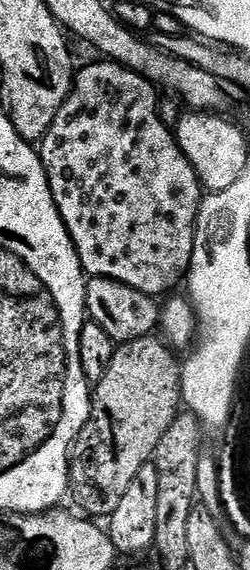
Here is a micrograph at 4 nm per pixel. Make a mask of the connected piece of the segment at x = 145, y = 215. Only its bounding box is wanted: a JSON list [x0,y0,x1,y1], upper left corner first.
[40,60,204,296]

